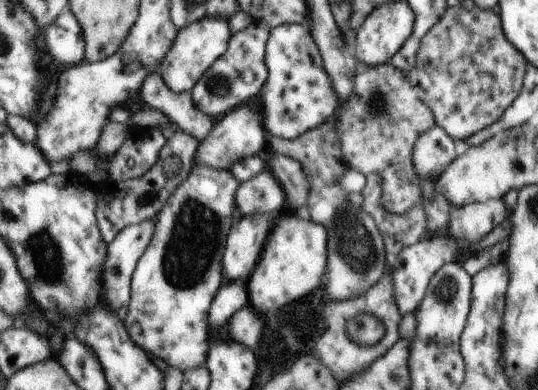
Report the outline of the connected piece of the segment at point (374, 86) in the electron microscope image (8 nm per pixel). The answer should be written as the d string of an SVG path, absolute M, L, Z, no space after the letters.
M358 62L358 74L354 80L354 94L339 107L337 112L337 130L341 146L342 160L348 169L362 172L365 176L369 173L377 173L382 176L383 206L392 213L398 215L408 211L411 207L421 205L426 212L428 230L431 235L442 233L450 224L451 210L453 206L441 197L437 192L433 197L425 197L422 183L412 163L412 150L416 140L425 132L429 132L436 125L433 111L419 98L417 98L412 85L407 80L407 73L397 70L390 63L370 67Z

